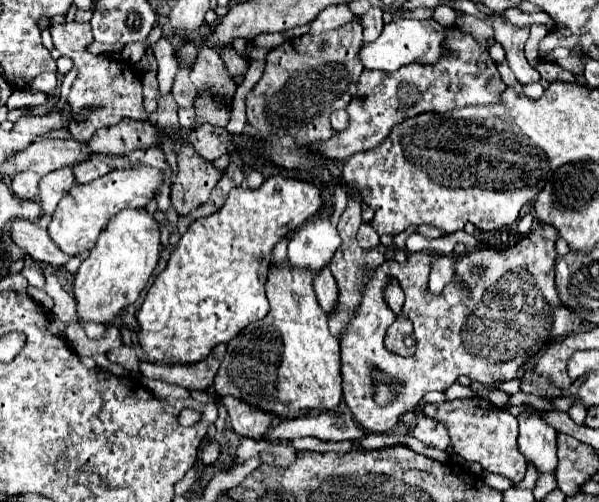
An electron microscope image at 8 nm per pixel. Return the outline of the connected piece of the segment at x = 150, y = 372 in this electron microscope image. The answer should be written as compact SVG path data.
M217 345L207 359L193 365L159 365L139 363L139 373L149 379L161 379L165 383L181 385L189 391L207 391L213 385L213 377L225 355L225 345Z

